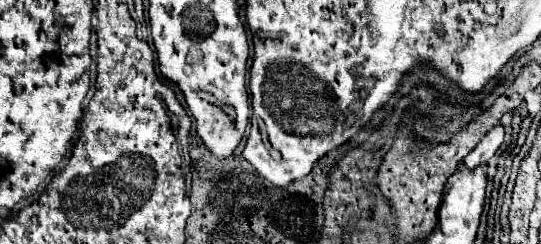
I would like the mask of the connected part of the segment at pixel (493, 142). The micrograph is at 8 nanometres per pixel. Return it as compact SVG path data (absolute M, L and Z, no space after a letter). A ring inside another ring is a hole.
M497 124L491 132L487 132L485 140L481 144L477 144L465 158L463 164L469 170L475 170L477 166L485 166L489 162L489 158L499 150L499 146L503 144L503 124Z

